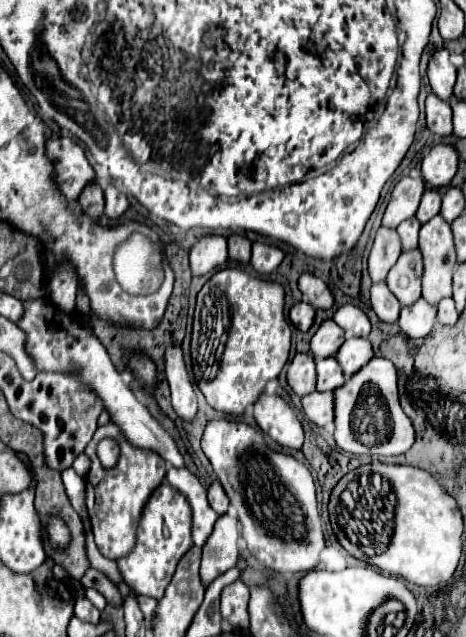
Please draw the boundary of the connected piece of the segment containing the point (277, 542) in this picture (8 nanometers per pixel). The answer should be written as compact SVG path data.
M208 422L202 436L202 450L224 486L230 504L238 510L248 552L266 568L280 574L312 570L324 548L324 536L316 508L314 480L308 468L290 456L270 452L262 432L242 422Z

